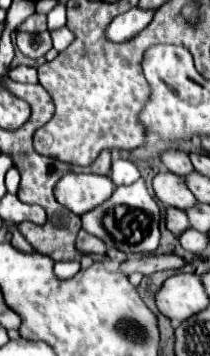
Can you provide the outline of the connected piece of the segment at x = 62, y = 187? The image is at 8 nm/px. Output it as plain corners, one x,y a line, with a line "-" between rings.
68,173
54,187
54,197
76,215
84,215
102,205
114,193
114,183
106,175

